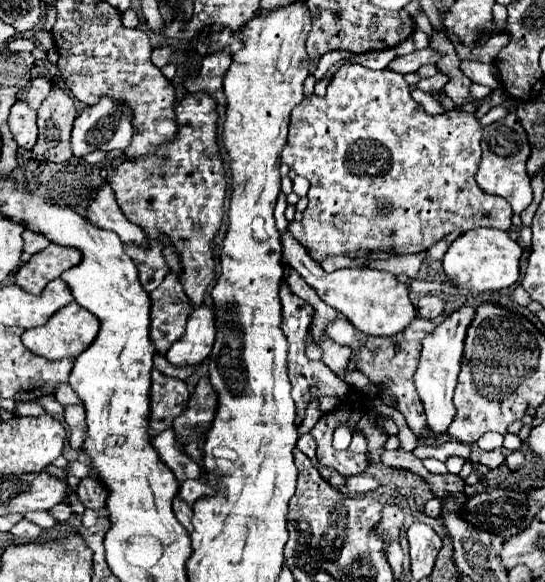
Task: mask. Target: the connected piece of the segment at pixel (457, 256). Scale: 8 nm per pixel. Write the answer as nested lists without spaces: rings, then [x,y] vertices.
[[[473,229],[463,233],[443,257],[443,269],[451,281],[451,285],[461,287],[469,293],[485,293],[499,291],[511,287],[519,281],[519,261],[523,249],[517,241],[513,241],[505,231],[499,229]]]

